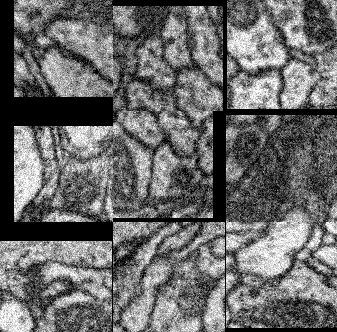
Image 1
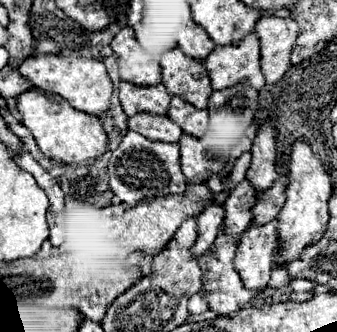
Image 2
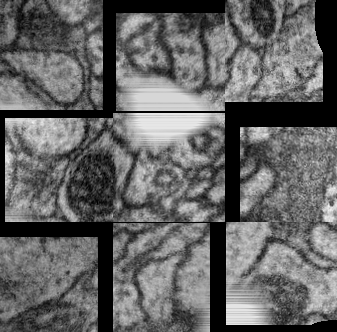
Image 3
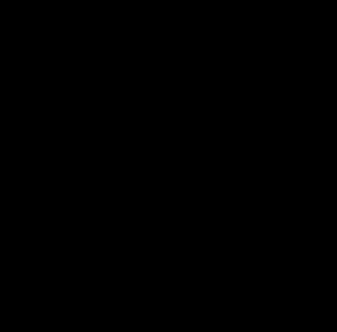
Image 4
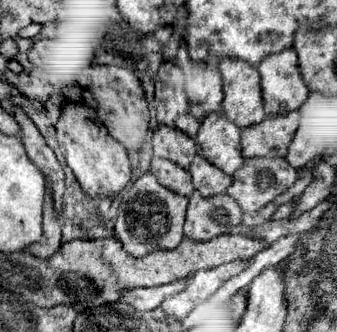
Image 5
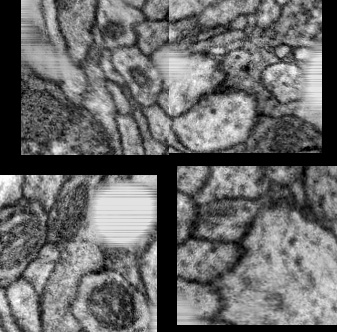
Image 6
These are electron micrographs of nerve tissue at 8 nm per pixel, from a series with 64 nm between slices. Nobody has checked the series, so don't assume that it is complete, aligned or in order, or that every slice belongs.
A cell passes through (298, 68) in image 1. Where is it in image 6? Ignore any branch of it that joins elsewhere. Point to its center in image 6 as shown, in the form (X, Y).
(160, 127)

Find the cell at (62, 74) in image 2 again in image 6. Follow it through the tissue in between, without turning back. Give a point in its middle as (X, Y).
(217, 121)

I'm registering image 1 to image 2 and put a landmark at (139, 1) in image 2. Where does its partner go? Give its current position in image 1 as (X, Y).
(173, 19)

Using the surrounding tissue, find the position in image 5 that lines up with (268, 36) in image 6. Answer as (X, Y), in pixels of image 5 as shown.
(8, 83)

